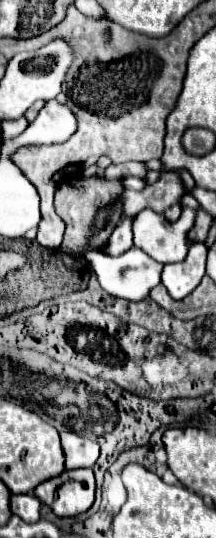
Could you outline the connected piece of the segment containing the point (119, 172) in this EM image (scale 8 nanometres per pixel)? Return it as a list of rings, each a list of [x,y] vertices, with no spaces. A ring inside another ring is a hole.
[[[125,162],[125,164],[111,164],[105,170],[105,178],[127,178],[127,176],[139,176],[145,178],[147,164],[145,162]]]

